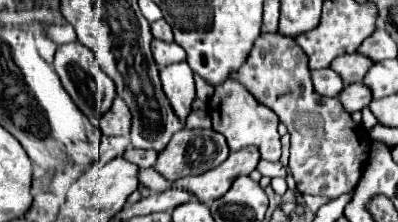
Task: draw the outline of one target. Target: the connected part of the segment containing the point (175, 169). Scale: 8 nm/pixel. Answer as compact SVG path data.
M182 128L180 132L174 134L174 138L158 154L154 170L158 174L162 174L166 180L174 182L174 180L184 178L184 176L196 176L196 174L202 174L206 170L212 170L214 166L222 164L228 158L228 154L230 154L230 150L228 150L228 144L226 144L222 134L218 134L214 130L204 130L204 128L192 128L192 130Z

